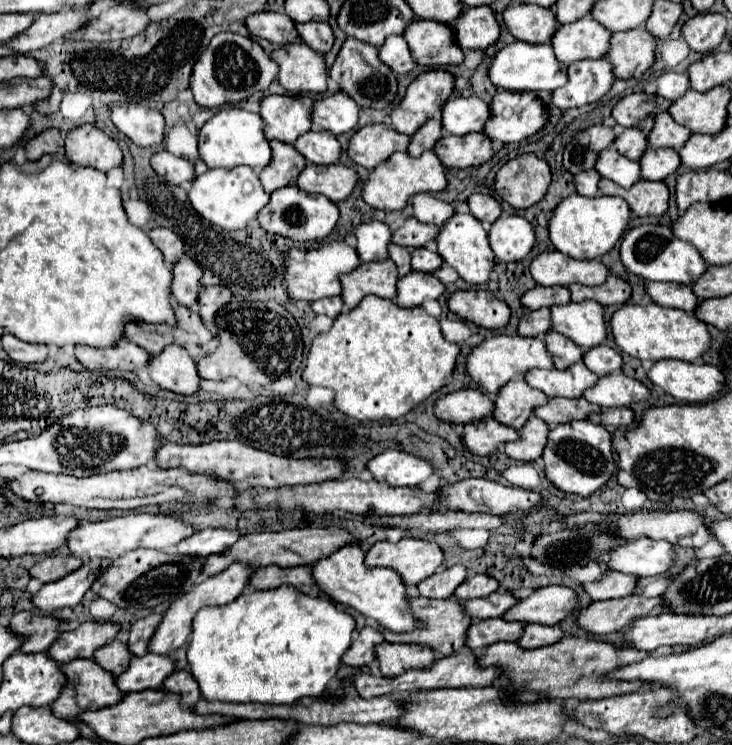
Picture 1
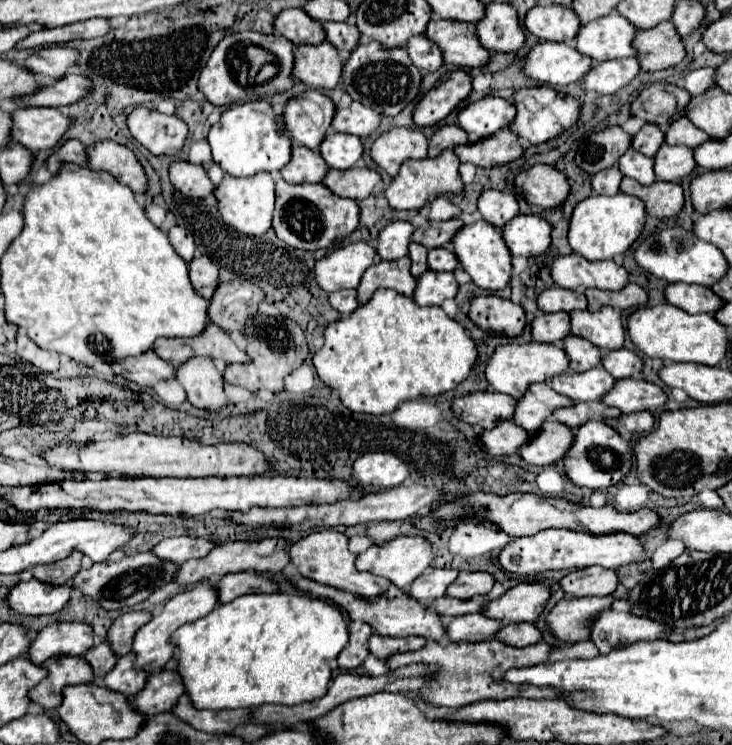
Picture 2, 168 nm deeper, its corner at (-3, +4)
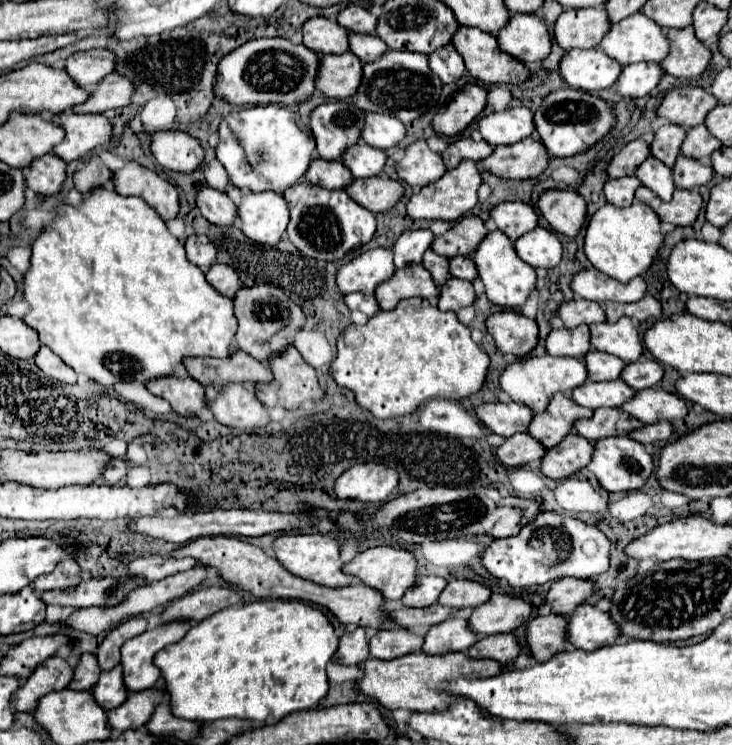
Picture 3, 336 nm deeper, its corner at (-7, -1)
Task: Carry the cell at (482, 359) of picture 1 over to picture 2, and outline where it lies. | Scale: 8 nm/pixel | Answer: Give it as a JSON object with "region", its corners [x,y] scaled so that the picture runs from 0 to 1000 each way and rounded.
{"region":[[[721,459],[721,462],[683,462],[678,464],[675,475],[664,486],[664,510],[667,515],[686,529],[694,529],[699,534],[710,534],[719,521],[730,513],[743,513],[760,502],[768,502],[776,497],[776,481],[768,464],[762,462],[735,462],[735,459]]]}

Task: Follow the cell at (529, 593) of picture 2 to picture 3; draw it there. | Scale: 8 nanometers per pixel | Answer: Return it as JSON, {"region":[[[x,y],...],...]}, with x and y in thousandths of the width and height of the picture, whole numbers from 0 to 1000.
{"region":[[[672,796],[672,801],[661,812],[645,820],[639,839],[656,855],[697,850],[699,844],[721,834],[724,820],[727,820],[724,809],[713,804],[686,796]]]}

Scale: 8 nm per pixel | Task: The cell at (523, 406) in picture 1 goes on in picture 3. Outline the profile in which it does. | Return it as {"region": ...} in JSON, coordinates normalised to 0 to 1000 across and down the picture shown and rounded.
{"region":[[[760,528],[743,554],[730,557],[721,584],[727,584],[732,592],[738,592],[746,603],[754,603],[762,597],[784,573],[784,565],[809,560],[809,552],[801,546],[787,544],[779,533],[770,528]]]}

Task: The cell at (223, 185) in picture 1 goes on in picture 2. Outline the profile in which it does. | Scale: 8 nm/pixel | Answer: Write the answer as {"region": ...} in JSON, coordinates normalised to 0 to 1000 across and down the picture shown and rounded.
{"region":[[[352,231],[352,236],[336,236],[336,239],[320,239],[314,234],[306,234],[303,244],[292,255],[292,266],[303,295],[331,314],[355,317],[372,301],[374,242],[366,231]]]}

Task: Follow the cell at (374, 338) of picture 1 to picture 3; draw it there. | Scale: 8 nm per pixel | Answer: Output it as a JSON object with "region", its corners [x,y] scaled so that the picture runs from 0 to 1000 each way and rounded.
{"region":[[[560,399],[560,401],[552,401],[549,407],[544,407],[544,412],[538,417],[516,417],[511,426],[505,426],[505,431],[500,436],[478,436],[473,442],[470,450],[464,450],[464,463],[462,463],[462,477],[454,487],[454,509],[464,517],[464,519],[473,519],[478,525],[486,528],[486,538],[503,549],[511,560],[516,562],[533,562],[533,560],[546,560],[546,557],[557,557],[557,554],[566,554],[579,538],[585,536],[593,536],[593,533],[604,533],[604,536],[634,536],[634,533],[642,533],[648,528],[653,528],[661,517],[661,509],[664,509],[664,501],[667,501],[667,490],[669,490],[669,482],[667,477],[645,458],[642,452],[642,442],[637,436],[631,436],[626,431],[626,426],[612,417],[601,417],[596,409],[590,409],[590,404],[579,401],[579,399]]]}

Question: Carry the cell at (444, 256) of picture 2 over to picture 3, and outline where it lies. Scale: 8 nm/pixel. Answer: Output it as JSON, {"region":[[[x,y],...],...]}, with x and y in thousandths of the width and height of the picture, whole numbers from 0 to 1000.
{"region":[[[628,342],[628,345],[617,345],[615,348],[615,369],[617,372],[626,372],[626,374],[648,377],[653,372],[653,361],[648,358],[645,345]]]}

